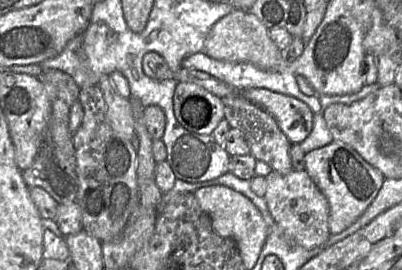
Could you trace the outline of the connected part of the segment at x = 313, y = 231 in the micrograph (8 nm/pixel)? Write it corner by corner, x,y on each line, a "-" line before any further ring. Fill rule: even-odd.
292,170
283,175
275,171
266,176
264,198
274,221
282,229
285,238
305,248
322,246
330,236
330,207
327,198
306,170

